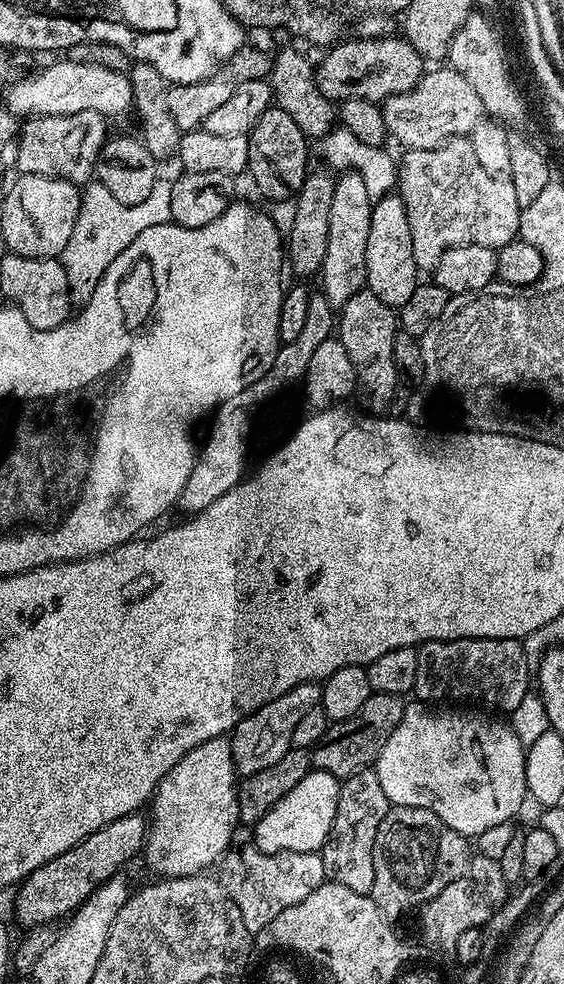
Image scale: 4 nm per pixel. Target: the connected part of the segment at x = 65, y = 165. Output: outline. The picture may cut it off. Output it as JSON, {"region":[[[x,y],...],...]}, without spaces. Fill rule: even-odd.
{"region":[[[82,110],[82,114],[66,114],[65,116],[39,116],[27,121],[28,124],[19,131],[18,139],[14,144],[14,152],[16,148],[16,172],[25,176],[53,176],[59,180],[69,180],[70,183],[77,186],[84,186],[93,179],[96,168],[96,158],[100,155],[100,147],[104,145],[105,140],[109,139],[110,131],[108,132],[109,121],[102,114],[98,114],[94,110]]]}

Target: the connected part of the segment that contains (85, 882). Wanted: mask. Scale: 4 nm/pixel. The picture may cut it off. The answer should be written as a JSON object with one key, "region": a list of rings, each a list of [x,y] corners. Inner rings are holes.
{"region":[[[132,812],[129,816],[118,818],[78,842],[78,846],[66,850],[66,854],[38,866],[38,870],[21,880],[15,889],[14,920],[24,928],[40,928],[75,912],[98,886],[117,875],[123,864],[130,863],[135,856],[137,859],[143,853],[148,820],[142,817],[140,812]]]}

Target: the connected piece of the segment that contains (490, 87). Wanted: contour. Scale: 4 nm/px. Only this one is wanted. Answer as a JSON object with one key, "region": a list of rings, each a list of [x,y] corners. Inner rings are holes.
{"region":[[[471,14],[458,30],[458,34],[454,34],[446,60],[455,72],[463,74],[470,86],[474,86],[474,94],[478,94],[485,113],[491,119],[505,126],[513,126],[512,124],[520,124],[524,120],[524,102],[508,74],[504,46],[506,47],[506,44],[501,33],[490,21],[484,16]]]}

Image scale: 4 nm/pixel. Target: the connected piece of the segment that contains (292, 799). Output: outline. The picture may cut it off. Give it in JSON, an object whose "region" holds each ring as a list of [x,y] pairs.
{"region":[[[310,770],[290,794],[286,794],[254,825],[255,847],[263,852],[320,852],[330,834],[338,810],[340,780],[329,772]]]}

